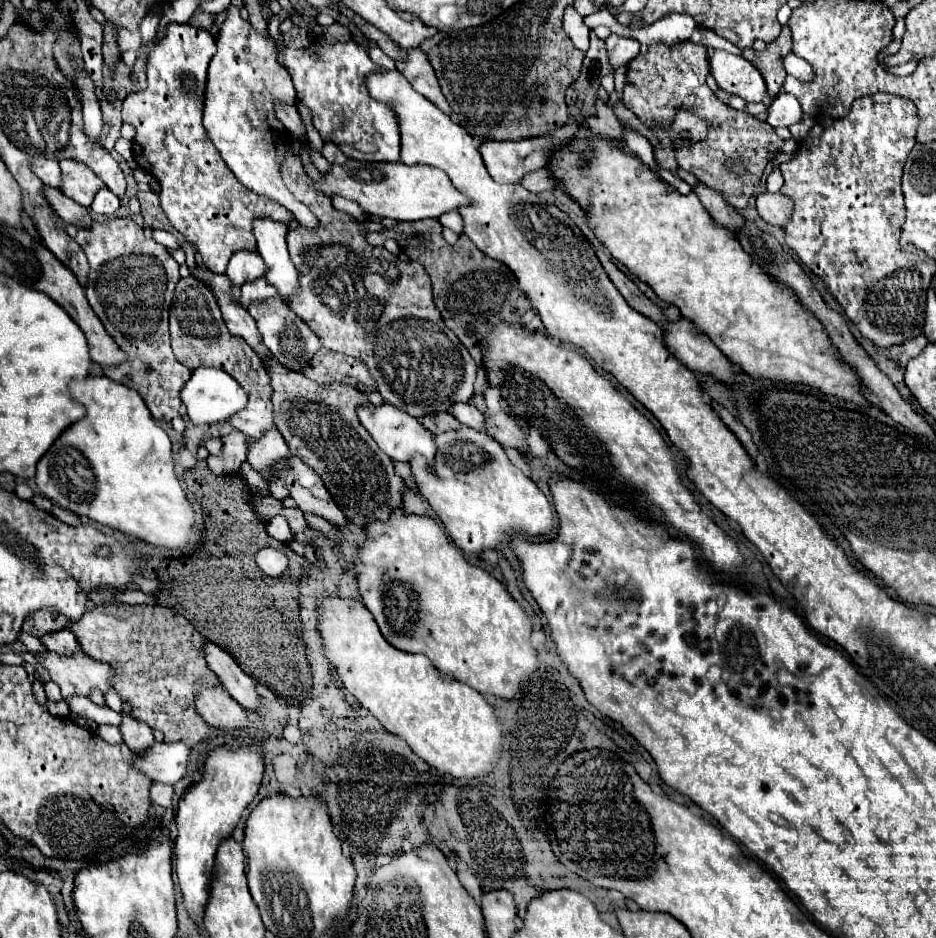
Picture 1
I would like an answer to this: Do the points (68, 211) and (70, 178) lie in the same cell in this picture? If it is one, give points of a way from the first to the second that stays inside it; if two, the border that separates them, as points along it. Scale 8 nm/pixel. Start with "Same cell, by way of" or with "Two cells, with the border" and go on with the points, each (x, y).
Two cells, with the border (59, 188), (63, 195), (66, 195), (69, 199), (73, 199), (73, 201), (76, 201), (83, 207), (90, 208)

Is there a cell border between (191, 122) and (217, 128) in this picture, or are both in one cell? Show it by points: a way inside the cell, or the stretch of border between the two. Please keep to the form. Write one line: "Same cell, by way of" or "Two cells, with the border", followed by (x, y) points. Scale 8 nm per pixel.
Two cells, with the border (207, 70), (202, 124), (205, 128), (207, 139), (214, 145), (221, 159), (225, 161), (233, 175), (238, 179)

